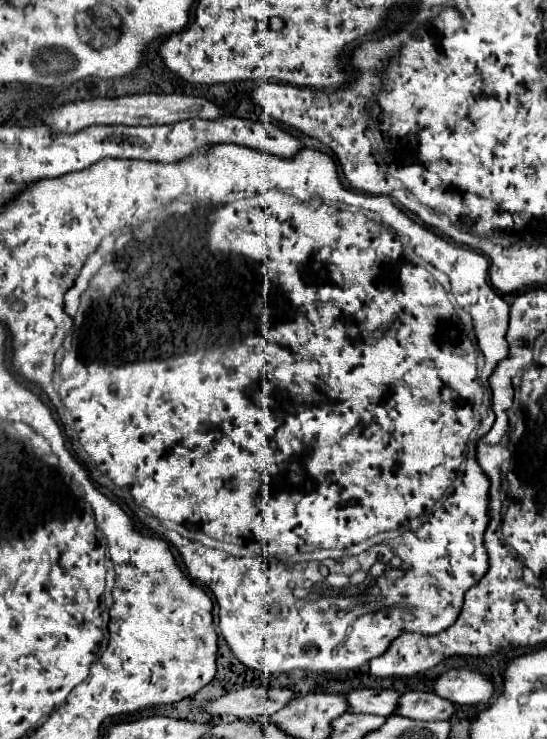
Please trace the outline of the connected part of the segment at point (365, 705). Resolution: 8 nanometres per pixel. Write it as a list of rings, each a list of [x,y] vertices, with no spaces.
[[[364,688],[364,690],[352,690],[348,692],[348,704],[352,706],[350,712],[368,712],[368,714],[382,714],[390,716],[394,714],[400,692],[396,690],[378,690],[378,688]]]

